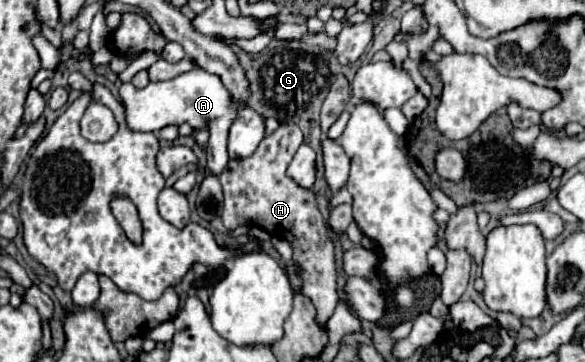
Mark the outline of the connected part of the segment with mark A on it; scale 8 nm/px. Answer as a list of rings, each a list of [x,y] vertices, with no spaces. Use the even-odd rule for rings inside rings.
[[[192,69],[182,73],[170,81],[148,83],[144,89],[136,89],[131,82],[122,83],[119,88],[122,105],[126,109],[126,121],[132,131],[160,131],[166,125],[182,125],[190,123],[194,131],[208,129],[210,131],[210,147],[208,147],[208,169],[214,175],[220,175],[228,163],[226,139],[228,129],[236,117],[236,105],[216,75],[206,73],[204,69]]]

